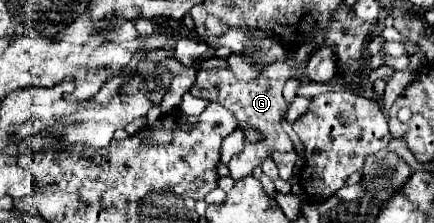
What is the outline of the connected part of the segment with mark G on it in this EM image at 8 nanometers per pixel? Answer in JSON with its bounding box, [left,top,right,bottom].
[191,62,295,182]

